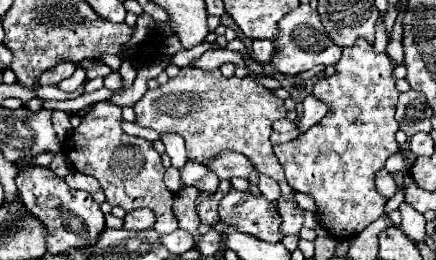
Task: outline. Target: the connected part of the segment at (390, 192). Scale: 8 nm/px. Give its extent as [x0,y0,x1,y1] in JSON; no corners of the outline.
[375,168,397,198]

